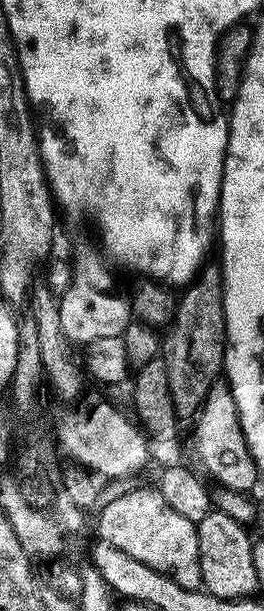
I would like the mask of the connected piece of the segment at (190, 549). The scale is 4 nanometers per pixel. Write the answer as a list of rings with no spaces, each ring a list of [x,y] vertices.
[[[135,486],[100,510],[96,533],[100,539],[111,542],[111,546],[119,546],[119,550],[131,554],[131,558],[139,558],[139,562],[159,570],[164,576],[170,576],[181,588],[197,590],[202,587],[197,525],[171,510],[156,487]]]

